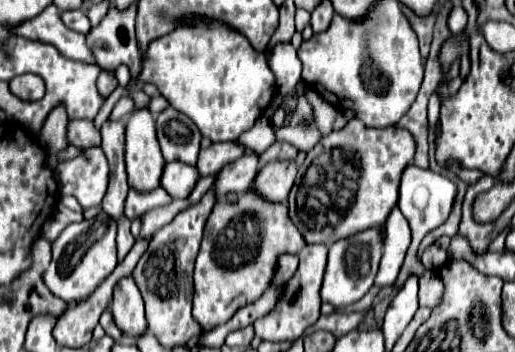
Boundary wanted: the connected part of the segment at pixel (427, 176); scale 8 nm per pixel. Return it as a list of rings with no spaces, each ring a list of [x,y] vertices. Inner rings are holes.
[[[409,164],[409,166],[403,170],[397,206],[401,208],[403,216],[407,218],[407,222],[409,222],[409,226],[411,226],[413,240],[411,240],[411,246],[409,246],[409,250],[407,250],[405,262],[403,262],[403,266],[401,266],[401,272],[399,272],[397,280],[395,280],[395,288],[397,288],[397,290],[401,290],[401,286],[405,284],[405,280],[407,280],[409,276],[417,276],[417,278],[419,278],[419,276],[427,270],[427,268],[421,264],[421,260],[417,260],[417,248],[419,248],[419,244],[421,244],[421,240],[423,240],[423,236],[425,236],[427,232],[431,232],[433,228],[441,226],[441,224],[447,220],[447,216],[449,216],[449,212],[451,212],[451,206],[453,206],[455,192],[457,192],[455,184],[453,184],[449,178],[445,178],[445,176],[433,172],[433,170],[423,170],[423,168],[417,168],[415,164]]]

